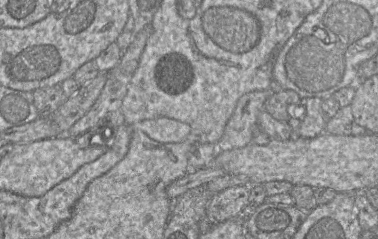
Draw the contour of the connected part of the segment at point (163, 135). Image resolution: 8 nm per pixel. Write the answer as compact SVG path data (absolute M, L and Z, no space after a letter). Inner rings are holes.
M167 117L143 120L131 126L131 128L140 130L151 139L161 143L181 142L191 132L187 123Z

